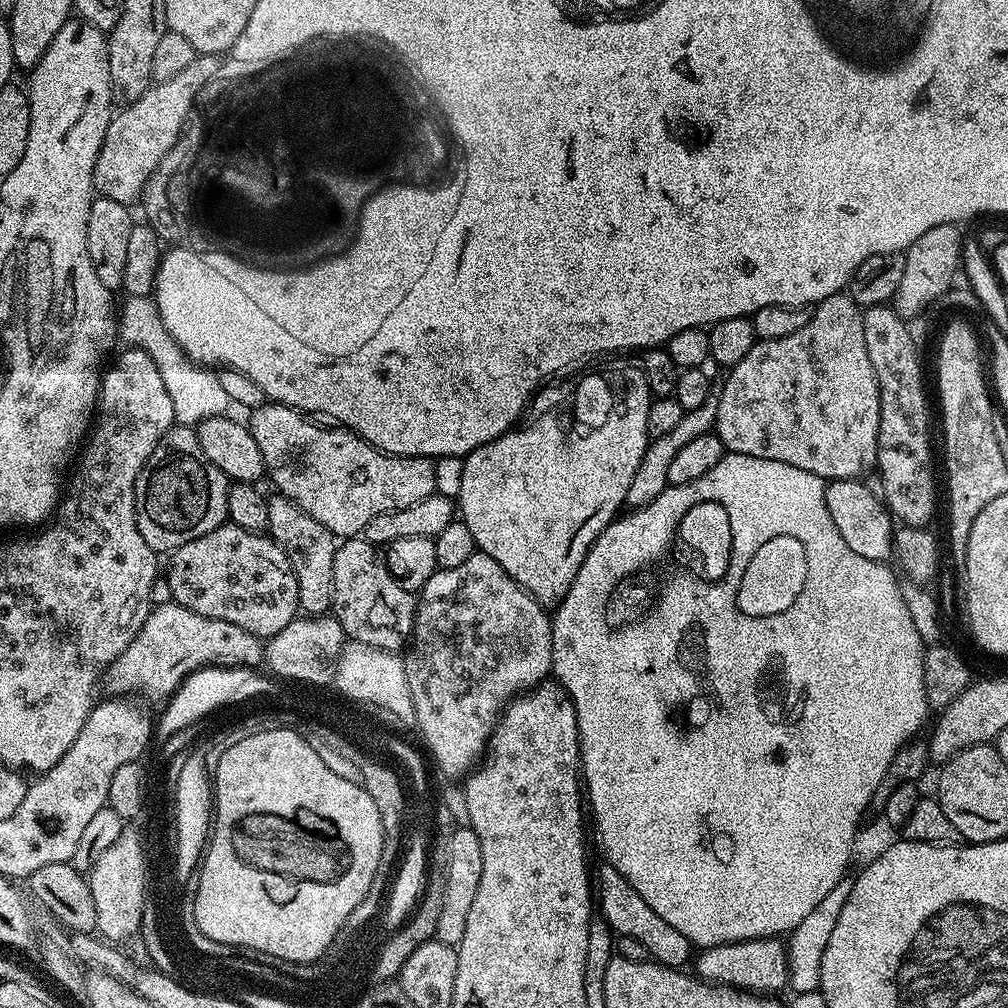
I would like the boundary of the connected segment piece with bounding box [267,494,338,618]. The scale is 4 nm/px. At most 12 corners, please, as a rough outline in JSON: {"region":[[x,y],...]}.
{"region":[[269,495],[267,535],[298,578],[300,612],[334,598],[337,537],[285,496]]}

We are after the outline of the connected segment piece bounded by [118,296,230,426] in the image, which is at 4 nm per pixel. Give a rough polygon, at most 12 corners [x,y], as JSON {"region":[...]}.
{"region":[[128,296],[119,339],[154,358],[176,424],[225,415],[219,375],[170,338],[155,299]]}

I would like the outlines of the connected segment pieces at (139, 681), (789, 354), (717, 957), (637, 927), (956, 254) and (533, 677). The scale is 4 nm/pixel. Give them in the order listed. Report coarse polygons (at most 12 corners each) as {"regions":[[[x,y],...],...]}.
{"regions":[[[175,602],[106,673],[164,702],[199,668],[264,664],[265,641]],[[847,294],[757,339],[718,392],[729,452],[854,480],[880,395]],[[780,938],[719,944],[695,957],[709,984],[780,994],[788,950]],[[613,864],[594,872],[594,900],[617,937],[683,969],[686,934],[662,922]],[[934,226],[903,253],[897,315],[916,318],[961,267],[965,237]],[[479,550],[420,589],[414,724],[467,777],[549,679],[545,605]]]}

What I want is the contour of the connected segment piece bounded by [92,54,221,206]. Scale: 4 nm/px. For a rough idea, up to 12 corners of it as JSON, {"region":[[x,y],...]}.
{"region":[[198,54],[113,115],[94,162],[99,195],[129,206],[219,74]]}

